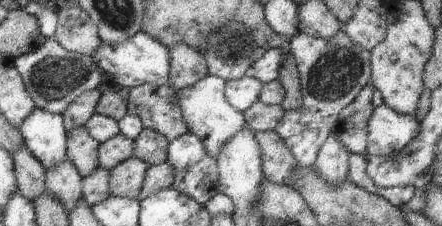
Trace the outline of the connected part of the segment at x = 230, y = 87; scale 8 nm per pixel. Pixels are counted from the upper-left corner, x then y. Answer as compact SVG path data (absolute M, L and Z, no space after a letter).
M245 77L227 81L225 84L225 99L241 113L245 113L255 102L260 101L263 84L254 77Z

